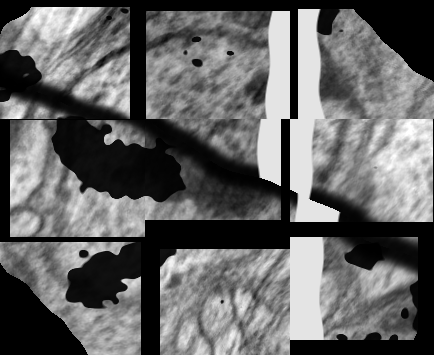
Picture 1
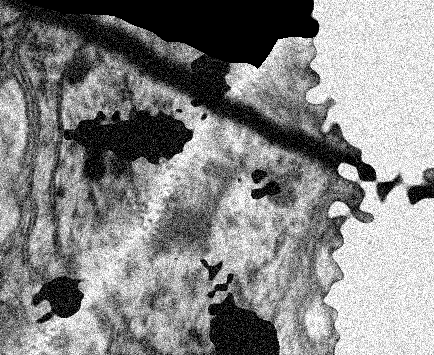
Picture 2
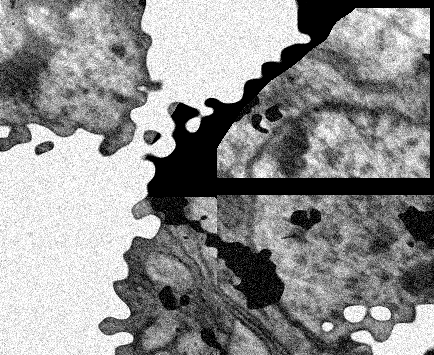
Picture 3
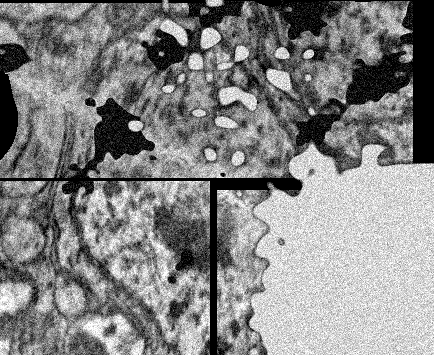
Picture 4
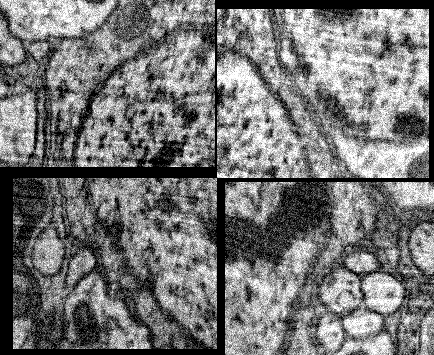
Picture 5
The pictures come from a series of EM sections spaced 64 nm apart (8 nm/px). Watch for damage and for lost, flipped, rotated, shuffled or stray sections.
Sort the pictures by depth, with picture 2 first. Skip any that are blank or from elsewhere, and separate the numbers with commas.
2, 4, 3, 1, 5

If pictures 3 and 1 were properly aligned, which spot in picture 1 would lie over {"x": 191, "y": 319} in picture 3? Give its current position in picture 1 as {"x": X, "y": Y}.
{"x": 252, "y": 349}

